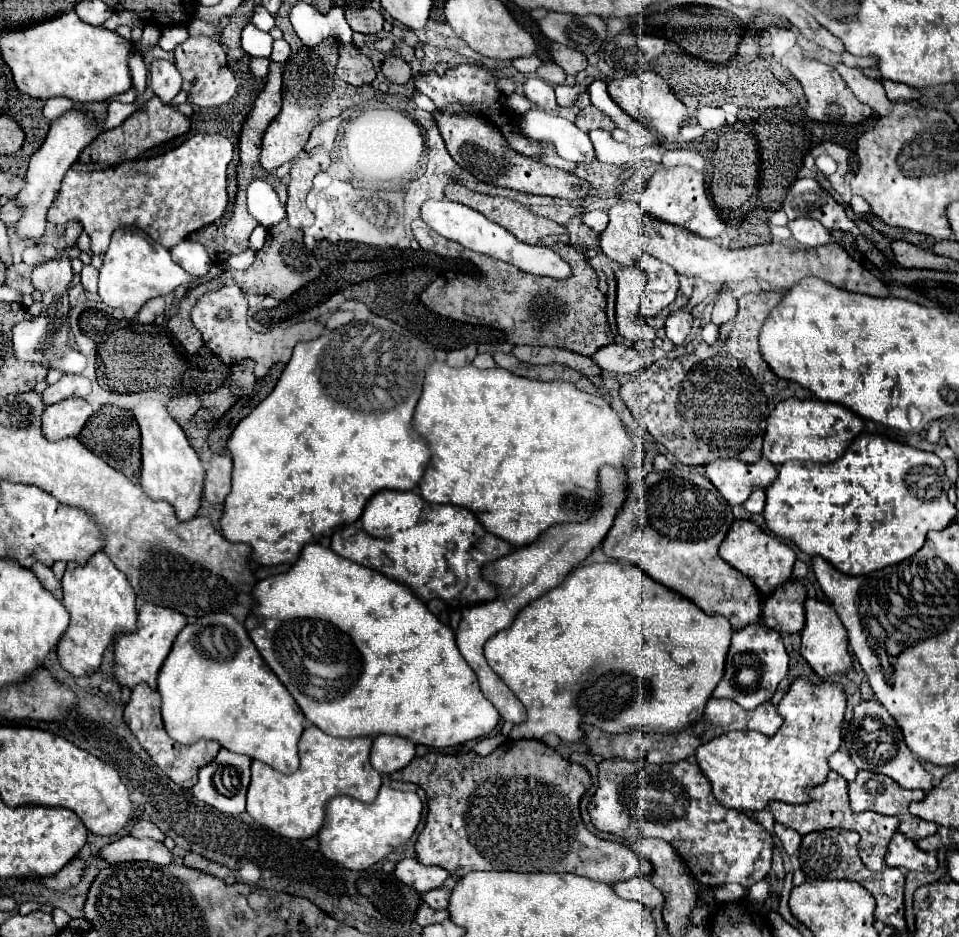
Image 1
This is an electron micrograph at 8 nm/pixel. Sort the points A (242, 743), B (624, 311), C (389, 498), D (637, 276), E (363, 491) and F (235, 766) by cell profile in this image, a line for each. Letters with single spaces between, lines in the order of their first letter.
A
B D
C
E
F

